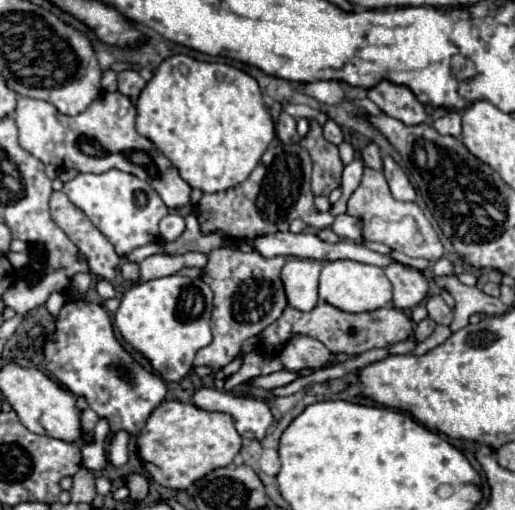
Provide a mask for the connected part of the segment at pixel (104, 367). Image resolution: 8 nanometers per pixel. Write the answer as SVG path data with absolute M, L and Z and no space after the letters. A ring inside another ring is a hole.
M72 299L68 301L60 315L56 317L54 331L46 337L42 347L44 367L60 381L64 389L72 395L80 395L88 401L88 407L98 413L100 419L106 419L110 433L126 431L130 437L138 437L146 425L148 415L158 407L166 397L166 383L160 375L146 371L116 339L112 321L102 305ZM60 327L68 327L60 337ZM106 391L110 397L106 403L98 401L98 395Z

